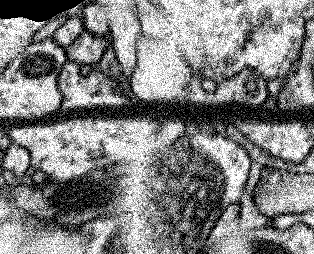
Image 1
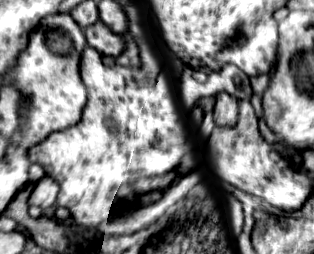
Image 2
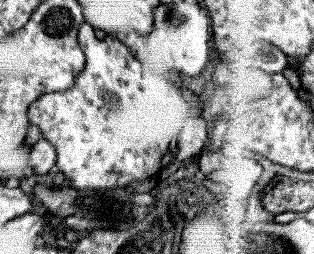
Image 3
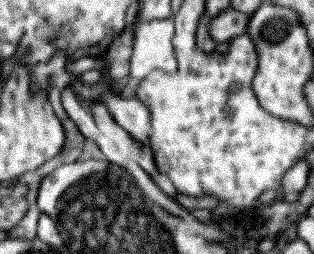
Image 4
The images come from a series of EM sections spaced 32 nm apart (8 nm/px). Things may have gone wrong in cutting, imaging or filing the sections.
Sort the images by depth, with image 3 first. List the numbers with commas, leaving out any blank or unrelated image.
3, 1, 2, 4

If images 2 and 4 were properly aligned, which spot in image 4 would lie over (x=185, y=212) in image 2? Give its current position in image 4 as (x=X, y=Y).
(x=135, y=205)

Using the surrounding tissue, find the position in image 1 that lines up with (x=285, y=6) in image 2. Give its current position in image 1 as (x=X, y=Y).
(x=311, y=6)

